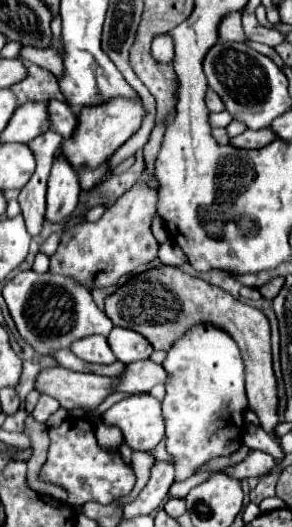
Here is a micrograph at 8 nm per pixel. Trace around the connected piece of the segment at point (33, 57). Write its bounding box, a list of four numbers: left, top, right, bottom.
[20,45,62,77]

